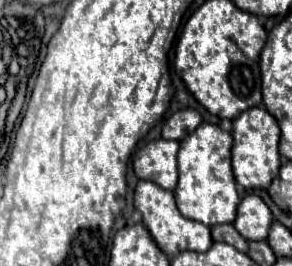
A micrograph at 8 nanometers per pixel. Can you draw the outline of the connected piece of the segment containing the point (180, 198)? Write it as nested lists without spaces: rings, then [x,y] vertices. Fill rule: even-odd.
[[[202,123],[194,133],[180,141],[178,151],[180,177],[174,195],[176,205],[184,217],[200,221],[210,227],[220,223],[234,223],[240,197],[236,191],[236,179],[230,165],[230,149],[232,135],[212,123]]]

